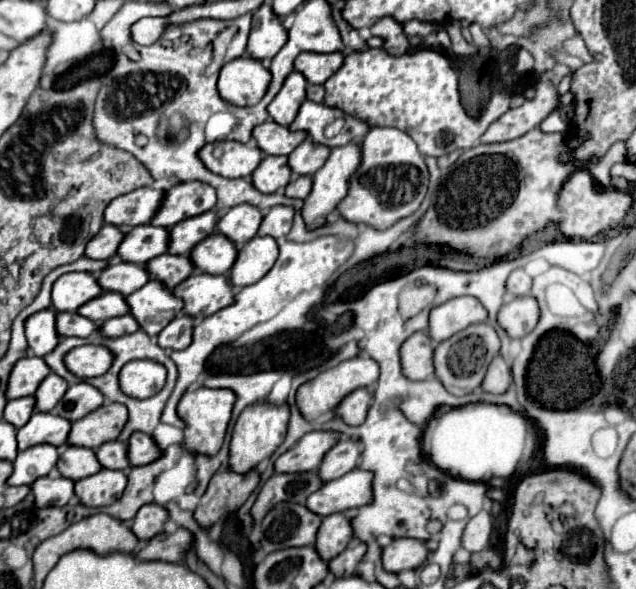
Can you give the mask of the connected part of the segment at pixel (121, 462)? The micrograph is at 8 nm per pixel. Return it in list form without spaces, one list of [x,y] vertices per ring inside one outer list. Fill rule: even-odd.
[[[111,440],[103,446],[97,448],[97,458],[101,462],[103,468],[111,468],[111,470],[125,470],[129,468],[129,458],[127,458],[127,442],[119,442],[119,440]]]

